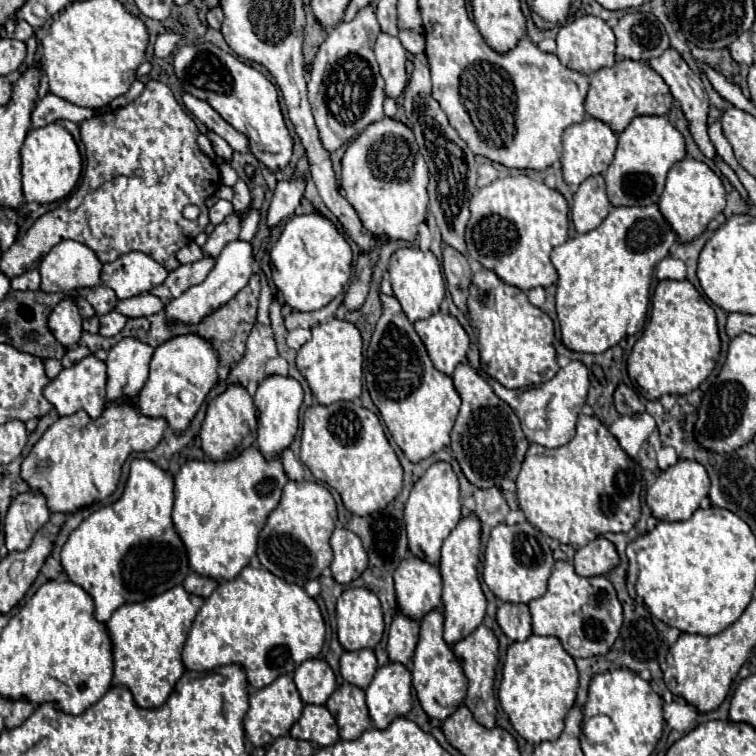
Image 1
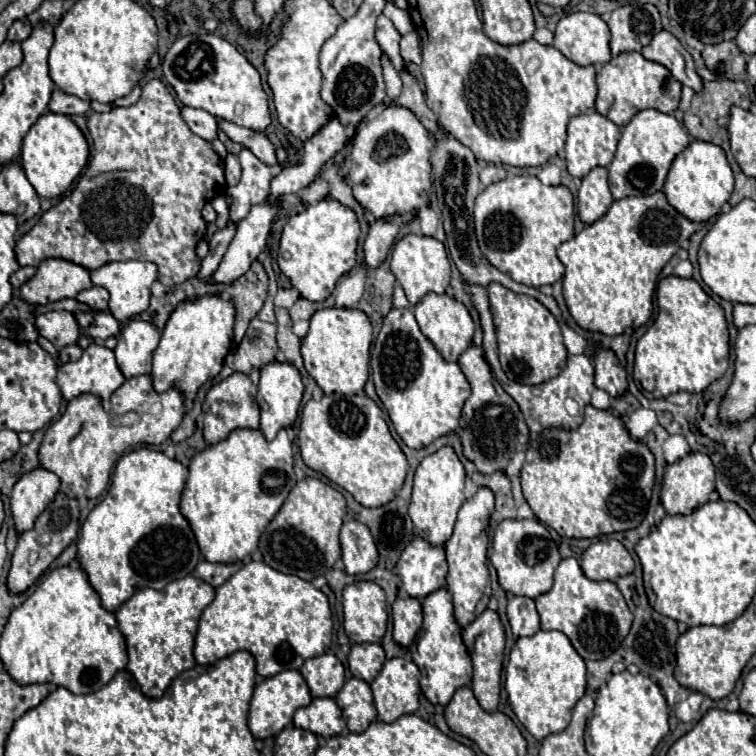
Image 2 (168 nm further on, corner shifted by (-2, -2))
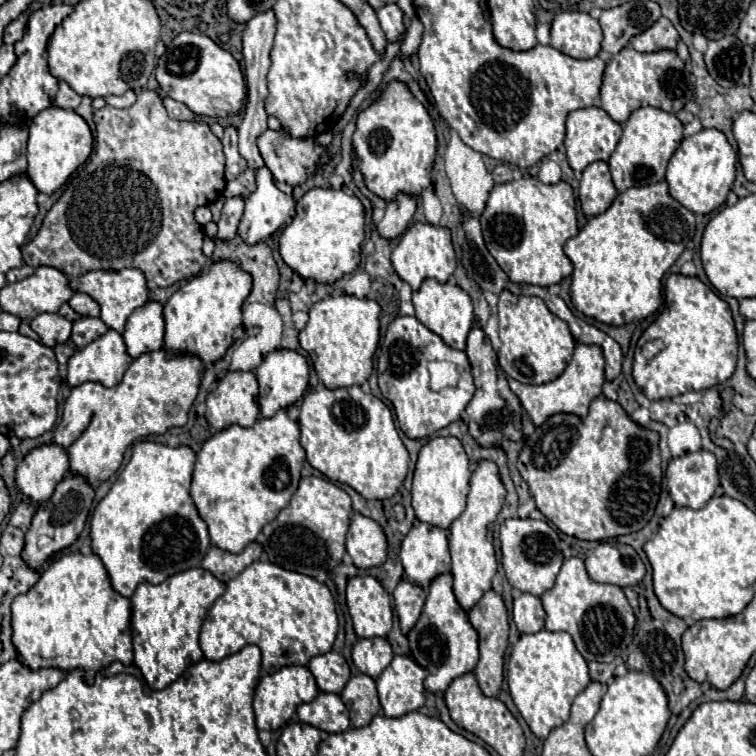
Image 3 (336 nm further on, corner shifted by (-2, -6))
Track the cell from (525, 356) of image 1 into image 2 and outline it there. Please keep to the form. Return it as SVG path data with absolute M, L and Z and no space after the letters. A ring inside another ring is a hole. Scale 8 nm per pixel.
M490 283L486 289L498 337L498 357L506 377L524 385L538 385L554 379L564 369L568 357L554 315L534 297L514 293L500 283Z

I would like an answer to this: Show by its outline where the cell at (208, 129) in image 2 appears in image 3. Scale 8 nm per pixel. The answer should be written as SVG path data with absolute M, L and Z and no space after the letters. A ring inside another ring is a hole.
M164 97L162 103L164 103L164 107L166 107L166 111L168 111L168 115L172 119L180 119L180 121L182 119L196 119L196 115L188 107L184 107L184 103L178 103L178 101L170 99L170 97Z

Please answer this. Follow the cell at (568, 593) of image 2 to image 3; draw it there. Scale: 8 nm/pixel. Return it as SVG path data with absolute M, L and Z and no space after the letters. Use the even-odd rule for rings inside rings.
M580 557L564 561L556 585L542 595L542 605L546 609L546 629L570 633L586 661L614 661L634 637L636 619L624 591L616 585L592 581Z

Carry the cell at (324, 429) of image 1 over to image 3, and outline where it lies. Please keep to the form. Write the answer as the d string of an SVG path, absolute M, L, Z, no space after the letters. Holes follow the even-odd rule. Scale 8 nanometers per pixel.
M358 385L338 389L314 389L304 395L300 405L300 443L306 449L308 463L326 475L330 481L338 481L354 487L366 499L388 499L394 497L408 473L408 451L398 437L392 411L372 393L364 393Z

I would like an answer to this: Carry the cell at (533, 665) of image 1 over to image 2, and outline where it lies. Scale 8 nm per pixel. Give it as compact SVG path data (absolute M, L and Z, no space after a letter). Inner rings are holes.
M538 631L532 637L520 637L512 647L504 689L518 721L532 737L542 741L568 727L574 705L586 693L586 665L564 633Z

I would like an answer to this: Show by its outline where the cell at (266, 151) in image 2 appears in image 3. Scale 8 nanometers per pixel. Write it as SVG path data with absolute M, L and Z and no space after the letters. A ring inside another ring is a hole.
M266 129L266 133L260 135L258 139L258 149L266 161L266 167L272 171L276 181L284 181L290 187L302 185L306 179L310 179L318 167L330 163L332 155L328 153L328 147L316 145L316 137L292 137L286 129Z

